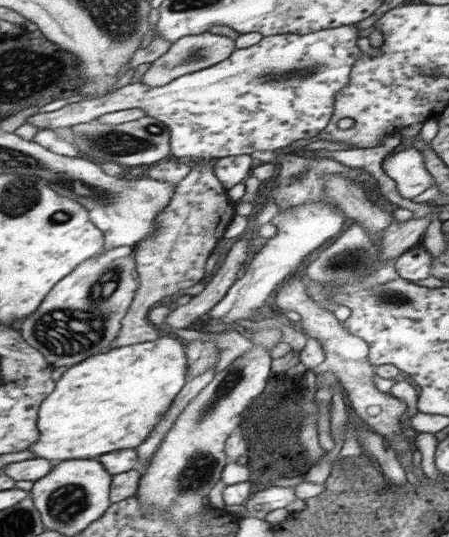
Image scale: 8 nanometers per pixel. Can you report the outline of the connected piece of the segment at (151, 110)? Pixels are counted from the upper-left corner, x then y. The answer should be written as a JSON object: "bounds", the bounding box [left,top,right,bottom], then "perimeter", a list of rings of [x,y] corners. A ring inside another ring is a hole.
{"bounds":[25,24,358,160],"perimeter":[[[354,24],[343,25],[336,28],[322,29],[319,32],[306,33],[306,34],[275,34],[275,36],[263,36],[260,42],[255,43],[251,47],[245,49],[235,49],[233,53],[227,58],[210,68],[203,68],[194,73],[188,73],[182,75],[173,81],[166,83],[162,86],[146,86],[142,85],[139,81],[132,84],[124,85],[124,87],[112,90],[104,97],[96,97],[94,100],[82,100],[78,103],[72,103],[66,105],[57,111],[51,113],[36,113],[25,120],[27,123],[32,124],[38,130],[47,129],[51,130],[54,127],[72,127],[72,125],[78,125],[78,123],[86,123],[90,120],[96,120],[96,117],[100,115],[106,115],[106,113],[113,113],[114,111],[122,111],[126,109],[140,109],[147,117],[162,122],[169,131],[169,154],[176,158],[183,160],[184,157],[198,157],[198,159],[206,160],[211,158],[228,157],[230,155],[250,155],[252,151],[274,151],[274,149],[280,149],[280,147],[286,147],[290,145],[292,141],[296,139],[309,139],[314,138],[314,135],[318,131],[323,131],[328,123],[329,117],[332,116],[334,105],[334,94],[340,89],[346,87],[349,79],[349,74],[354,65],[354,60],[358,60],[358,47],[354,45],[354,39],[356,39],[356,31]]]}

